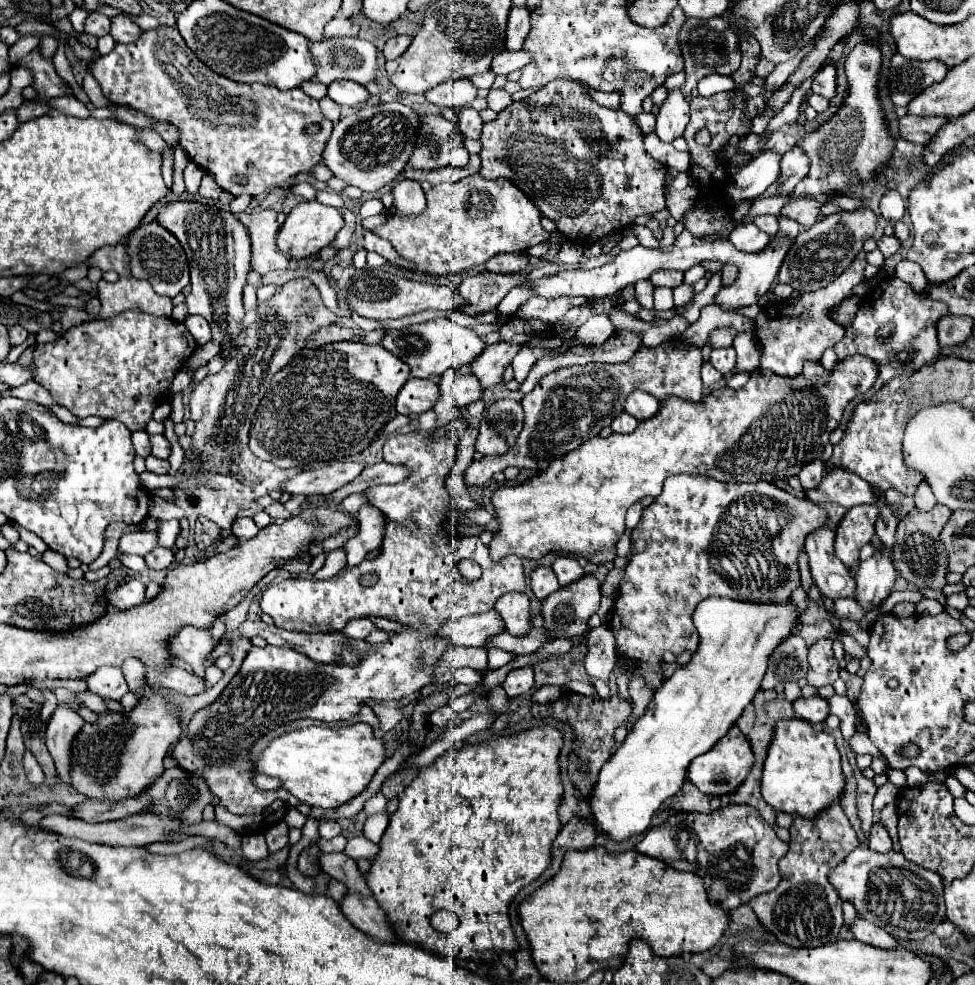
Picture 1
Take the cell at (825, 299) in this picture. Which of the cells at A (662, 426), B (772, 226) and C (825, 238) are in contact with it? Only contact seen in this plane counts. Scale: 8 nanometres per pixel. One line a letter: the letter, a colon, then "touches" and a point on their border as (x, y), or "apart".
A: touches (787, 375)
B: apart
C: touches (835, 279)

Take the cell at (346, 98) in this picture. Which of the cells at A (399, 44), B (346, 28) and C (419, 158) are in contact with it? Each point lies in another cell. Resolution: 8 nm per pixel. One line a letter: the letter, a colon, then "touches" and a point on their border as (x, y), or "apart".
A: apart
B: apart
C: apart

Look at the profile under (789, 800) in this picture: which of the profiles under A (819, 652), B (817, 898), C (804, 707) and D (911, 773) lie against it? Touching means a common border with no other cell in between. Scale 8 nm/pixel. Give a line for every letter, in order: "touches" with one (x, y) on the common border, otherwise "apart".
A: apart
B: touches (814, 816)
C: touches (808, 721)
D: apart

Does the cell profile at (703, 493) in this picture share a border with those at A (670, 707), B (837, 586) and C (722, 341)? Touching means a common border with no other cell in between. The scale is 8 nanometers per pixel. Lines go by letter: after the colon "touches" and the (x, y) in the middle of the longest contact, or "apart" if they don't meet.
A: touches (729, 598)
B: touches (810, 533)
C: apart

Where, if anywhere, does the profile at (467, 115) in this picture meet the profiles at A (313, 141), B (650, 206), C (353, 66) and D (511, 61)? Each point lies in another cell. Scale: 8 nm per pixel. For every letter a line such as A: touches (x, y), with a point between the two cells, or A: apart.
A: apart
B: touches (481, 131)
C: apart
D: apart

